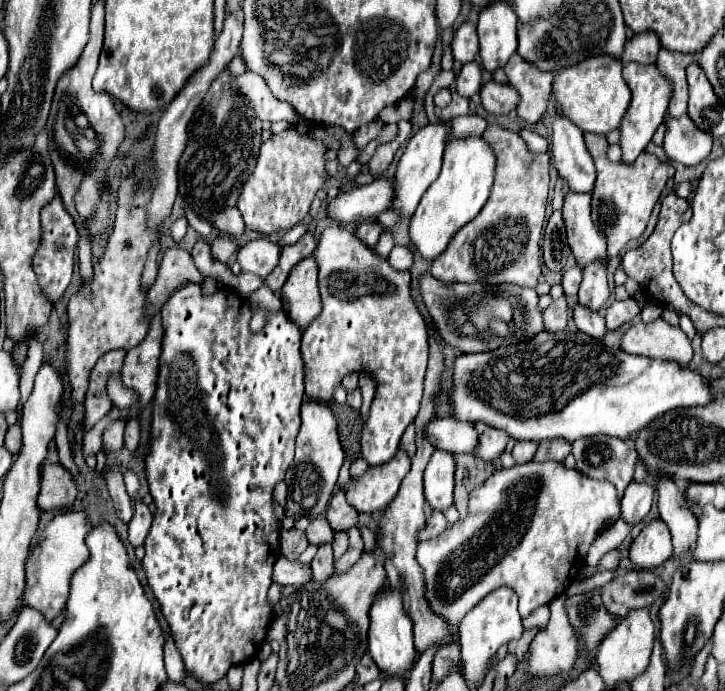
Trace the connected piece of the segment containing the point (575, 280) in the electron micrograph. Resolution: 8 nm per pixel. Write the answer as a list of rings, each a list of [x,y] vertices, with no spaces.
[[[575,265],[563,273],[563,289],[565,289],[565,297],[575,297],[575,295],[577,295],[581,277],[583,277],[583,269],[577,269]]]

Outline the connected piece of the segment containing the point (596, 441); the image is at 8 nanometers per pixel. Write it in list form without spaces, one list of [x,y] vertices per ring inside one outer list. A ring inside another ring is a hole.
[[[583,437],[573,443],[577,471],[591,477],[611,481],[617,487],[619,499],[633,481],[637,451],[633,439],[619,437]]]

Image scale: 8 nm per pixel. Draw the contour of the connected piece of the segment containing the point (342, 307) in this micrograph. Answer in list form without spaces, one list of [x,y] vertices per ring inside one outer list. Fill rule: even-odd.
[[[327,227],[313,253],[319,267],[319,289],[323,299],[323,311],[303,331],[301,355],[305,361],[305,393],[313,399],[331,401],[335,385],[349,373],[367,371],[377,379],[375,399],[369,409],[367,423],[363,425],[363,459],[369,465],[387,463],[399,449],[399,439],[407,425],[411,425],[419,413],[423,397],[423,377],[429,357],[427,323],[411,299],[411,275],[407,271],[395,271],[387,259],[377,257],[355,233],[343,227]]]

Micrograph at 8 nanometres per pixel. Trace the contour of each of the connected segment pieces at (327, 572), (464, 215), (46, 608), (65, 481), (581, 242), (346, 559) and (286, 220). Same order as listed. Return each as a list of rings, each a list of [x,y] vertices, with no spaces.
[[[329,543],[319,547],[315,559],[311,561],[311,567],[313,567],[313,581],[323,583],[333,575],[333,547]]]
[[[467,137],[447,143],[443,153],[443,169],[439,177],[431,183],[431,187],[425,191],[409,223],[409,239],[423,259],[433,261],[437,255],[441,255],[453,235],[481,211],[491,193],[493,173],[493,151],[489,145],[485,145],[481,137]]]
[[[59,511],[41,533],[43,541],[31,547],[27,555],[25,561],[27,587],[23,593],[23,603],[41,611],[47,621],[53,621],[65,609],[71,575],[75,573],[77,567],[81,567],[89,559],[89,549],[85,545],[85,537],[89,531],[91,531],[91,523],[85,511]]]
[[[45,463],[41,469],[41,493],[37,505],[43,511],[59,511],[75,501],[77,487],[71,473],[59,463]]]
[[[569,191],[563,203],[567,239],[577,255],[577,265],[587,267],[591,261],[605,257],[605,237],[591,219],[591,194]]]
[[[351,527],[351,529],[347,531],[347,535],[349,535],[349,549],[347,549],[347,553],[345,553],[341,559],[335,561],[337,573],[345,573],[347,569],[351,569],[351,567],[361,559],[363,551],[365,551],[365,547],[363,547],[363,537],[361,537],[361,531],[359,531],[357,527]]]
[[[287,129],[279,135],[269,137],[259,151],[257,165],[243,185],[237,207],[249,229],[255,229],[263,235],[289,231],[293,225],[301,223],[307,217],[315,193],[325,185],[325,147],[319,141],[313,141],[309,135],[301,137],[295,129]]]

